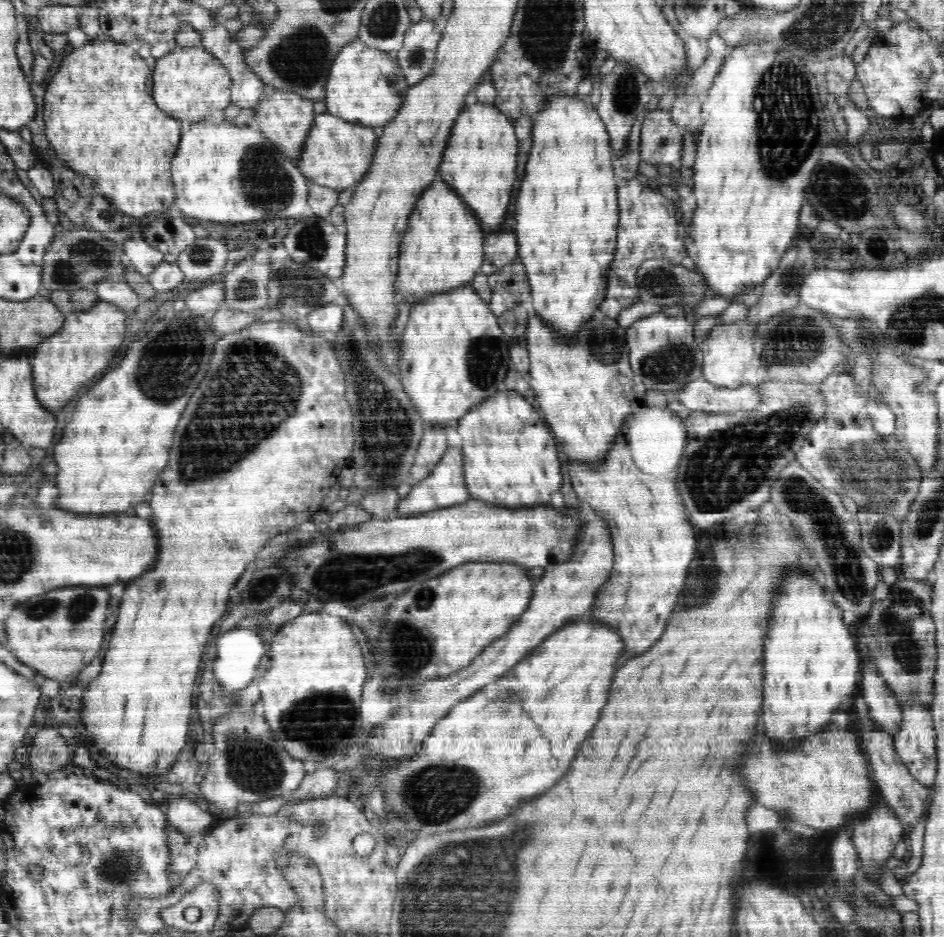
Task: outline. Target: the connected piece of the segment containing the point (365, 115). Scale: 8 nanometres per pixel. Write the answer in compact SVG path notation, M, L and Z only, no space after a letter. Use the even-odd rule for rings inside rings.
M356 39L345 44L334 58L325 88L324 101L328 113L349 123L367 127L384 126L401 109L409 87L410 85L406 83L396 58L393 59L389 53L383 50L367 47L360 39Z

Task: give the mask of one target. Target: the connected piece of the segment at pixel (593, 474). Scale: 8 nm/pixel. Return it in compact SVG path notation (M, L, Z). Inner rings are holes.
M647 404L629 416L617 432L614 446L606 453L604 464L590 468L590 465L578 466L578 461L569 462L570 482L577 498L586 505L588 512L599 512L609 524L614 553L613 570L608 582L604 582L604 586L598 590L598 596L594 598L594 610L590 610L586 616L594 616L620 632L626 644L626 650L620 658L646 652L664 634L666 622L676 606L696 552L694 524L687 516L686 505L682 504L676 483L678 464L687 446L683 420L668 406L662 409Z

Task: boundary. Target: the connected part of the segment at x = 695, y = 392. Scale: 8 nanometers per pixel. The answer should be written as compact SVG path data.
M704 377L688 382L674 397L691 411L708 414L730 414L731 411L751 410L759 404L758 392L754 385L742 385L738 388L724 388L711 385Z

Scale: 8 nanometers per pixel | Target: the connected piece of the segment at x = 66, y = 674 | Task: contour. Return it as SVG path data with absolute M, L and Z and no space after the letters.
M72 586L72 588L56 588L44 594L34 596L30 600L16 604L9 617L4 620L7 646L15 658L24 666L34 668L34 671L45 678L58 682L62 680L76 680L78 674L86 664L90 664L104 646L104 622L110 602L107 588L94 588L94 586Z

